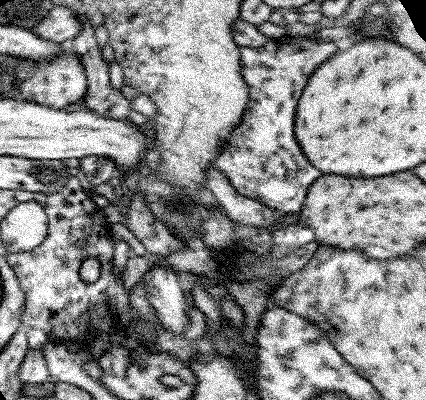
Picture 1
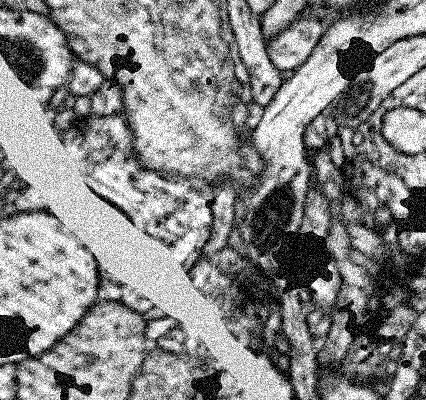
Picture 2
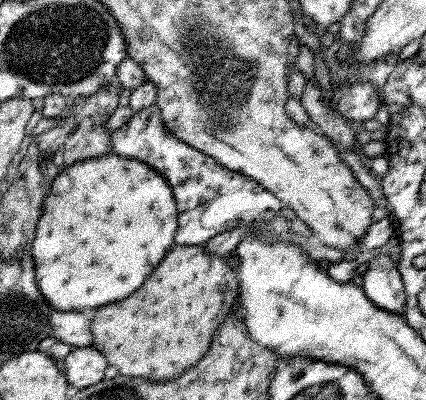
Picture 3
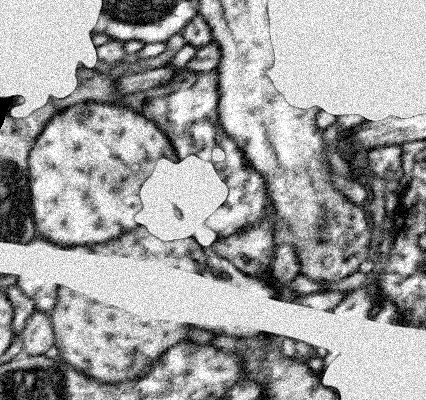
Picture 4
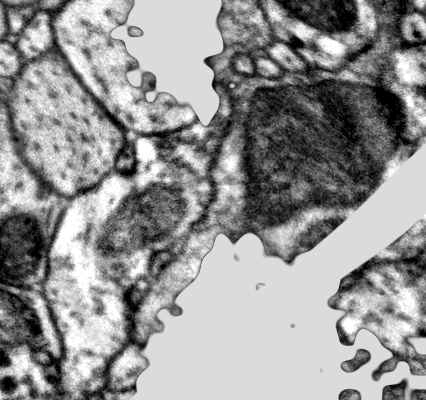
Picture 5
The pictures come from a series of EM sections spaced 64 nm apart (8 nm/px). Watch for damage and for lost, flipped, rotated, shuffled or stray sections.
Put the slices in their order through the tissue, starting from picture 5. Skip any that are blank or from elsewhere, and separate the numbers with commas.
5, 3, 4, 1, 2

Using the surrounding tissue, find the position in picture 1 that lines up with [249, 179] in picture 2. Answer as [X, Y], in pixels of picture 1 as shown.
[175, 162]

